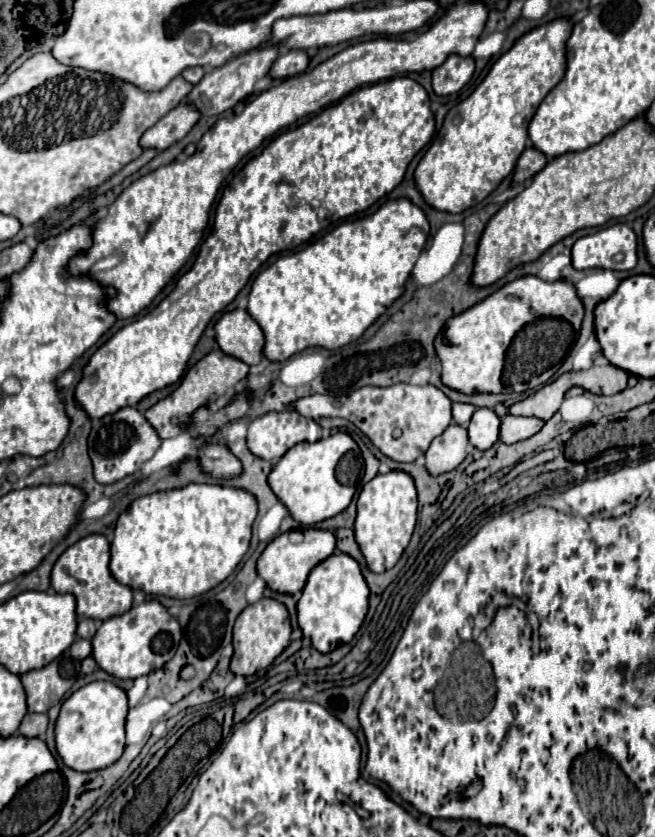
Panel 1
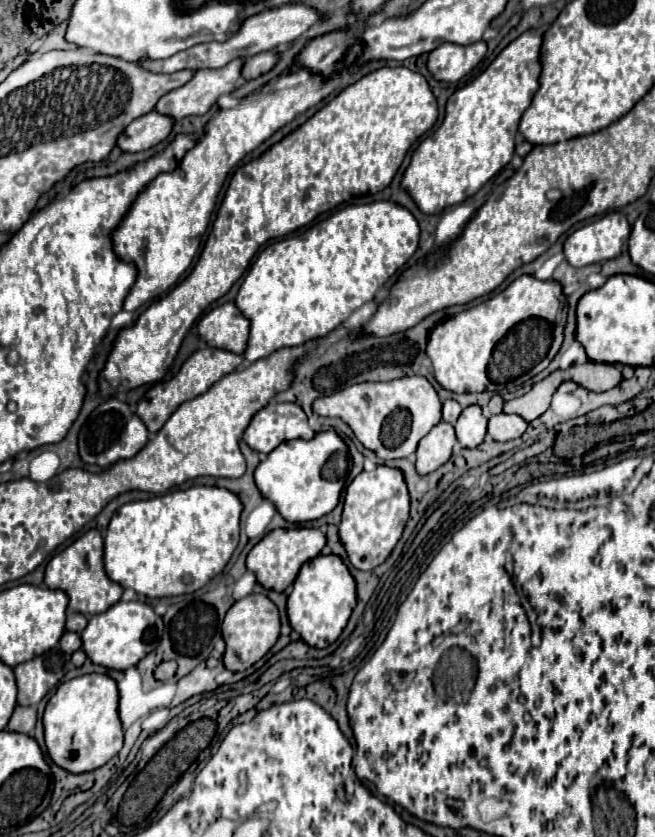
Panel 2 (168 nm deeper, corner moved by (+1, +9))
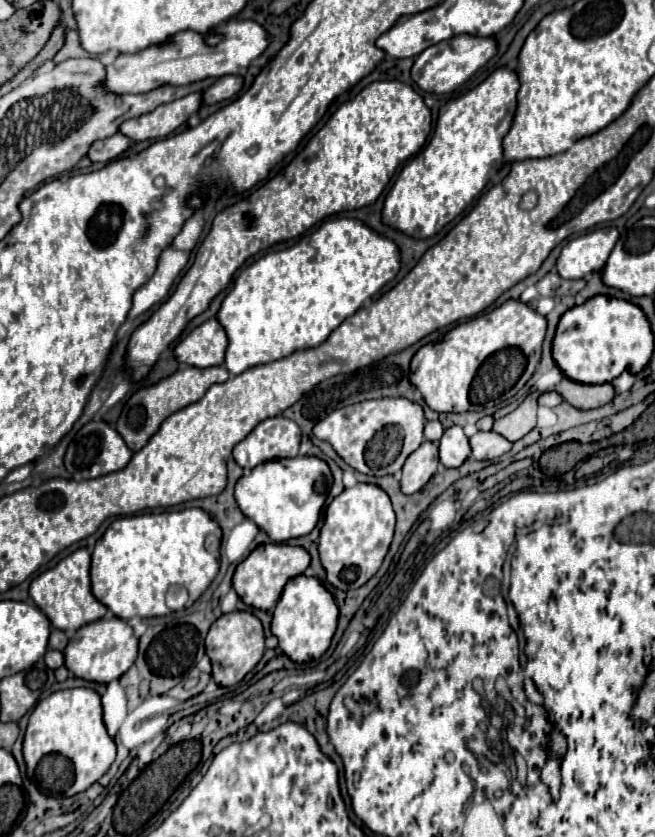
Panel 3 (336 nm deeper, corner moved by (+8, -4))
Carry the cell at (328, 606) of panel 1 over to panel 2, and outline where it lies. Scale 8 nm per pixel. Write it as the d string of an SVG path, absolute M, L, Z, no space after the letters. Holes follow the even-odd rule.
M325 554L309 560L299 570L299 576L293 584L293 592L287 598L287 618L295 632L313 646L327 648L343 632L353 608L357 606L357 584L349 568L337 554Z

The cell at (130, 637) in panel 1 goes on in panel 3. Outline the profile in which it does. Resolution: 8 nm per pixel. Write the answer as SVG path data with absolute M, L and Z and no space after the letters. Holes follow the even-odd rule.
M114 617L80 627L64 649L64 665L68 667L68 671L72 671L76 677L84 681L96 681L106 685L114 679L120 679L136 661L136 655L138 639L132 635L132 627L124 619Z

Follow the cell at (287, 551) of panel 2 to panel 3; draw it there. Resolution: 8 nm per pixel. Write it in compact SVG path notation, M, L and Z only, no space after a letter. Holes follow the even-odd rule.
M268 543L268 545L258 545L234 571L232 577L232 587L238 593L238 597L254 609L262 611L272 611L284 585L288 579L302 575L306 567L310 565L310 555L302 547L292 547L284 543Z

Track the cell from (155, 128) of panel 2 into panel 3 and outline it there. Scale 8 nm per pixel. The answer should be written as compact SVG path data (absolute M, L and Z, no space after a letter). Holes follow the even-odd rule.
M116 133L108 139L102 139L102 141L94 141L88 149L88 159L94 161L94 163L108 163L116 157L120 157L130 145L130 139L124 137L122 133Z

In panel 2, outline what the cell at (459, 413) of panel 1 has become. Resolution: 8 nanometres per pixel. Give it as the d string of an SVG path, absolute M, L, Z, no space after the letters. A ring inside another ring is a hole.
M445 400L443 402L443 420L449 424L455 424L461 410L463 410L463 406L457 400Z

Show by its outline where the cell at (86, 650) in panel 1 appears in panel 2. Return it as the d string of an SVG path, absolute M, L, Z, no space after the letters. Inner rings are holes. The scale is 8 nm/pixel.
M65 632L59 644L61 644L61 650L63 650L63 652L67 652L67 654L73 654L75 650L79 650L79 648L83 646L81 636L79 636L77 632Z

